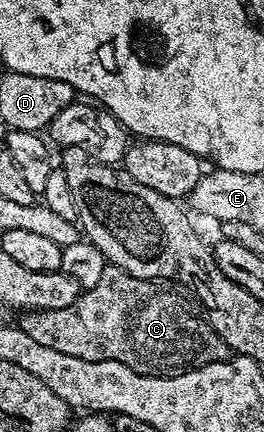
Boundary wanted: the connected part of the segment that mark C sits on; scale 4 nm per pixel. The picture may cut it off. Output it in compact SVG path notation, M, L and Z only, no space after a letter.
M108 266L98 284L88 291L81 291L70 306L49 312L29 311L21 315L24 317L18 320L18 326L23 332L30 334L34 342L39 342L41 346L50 346L50 350L58 354L70 354L74 358L87 360L122 362L127 368L143 376L175 374L229 359L230 350L226 342L211 328L207 319L193 307L190 300L188 305L187 299L189 297L171 282L134 278L121 268Z

